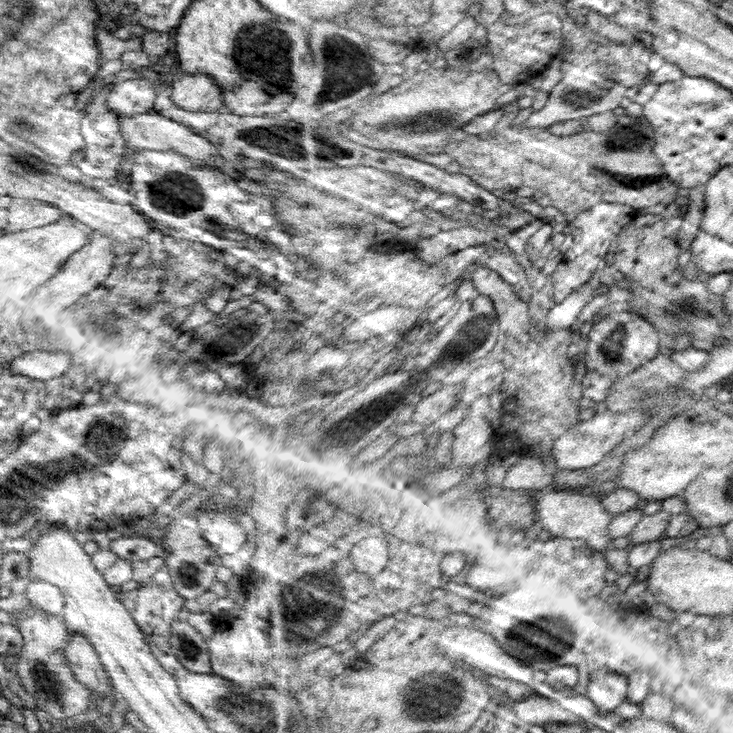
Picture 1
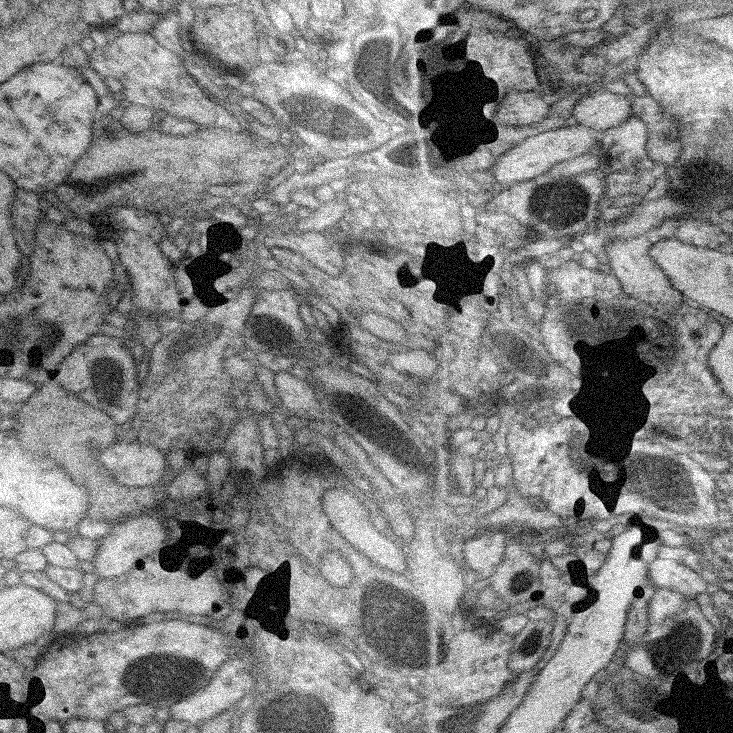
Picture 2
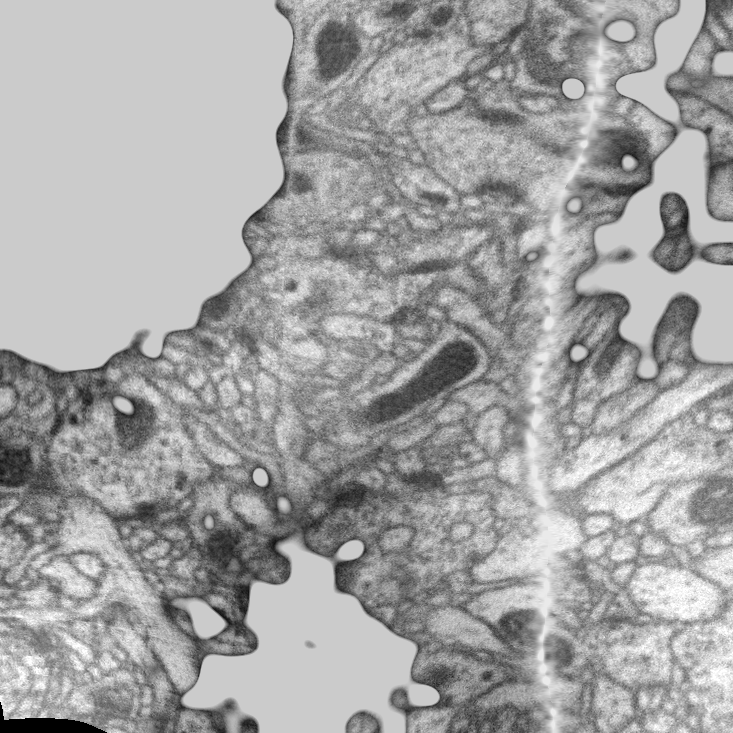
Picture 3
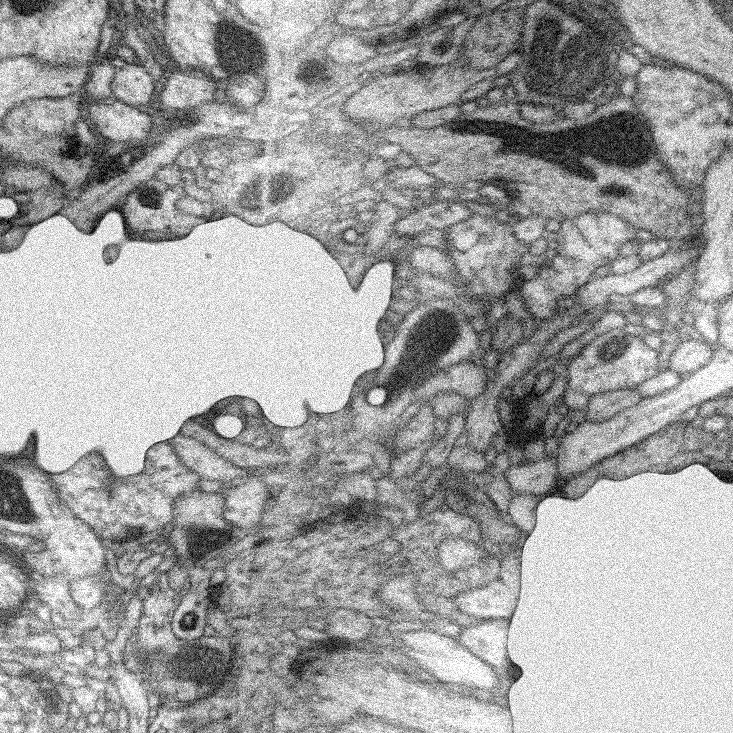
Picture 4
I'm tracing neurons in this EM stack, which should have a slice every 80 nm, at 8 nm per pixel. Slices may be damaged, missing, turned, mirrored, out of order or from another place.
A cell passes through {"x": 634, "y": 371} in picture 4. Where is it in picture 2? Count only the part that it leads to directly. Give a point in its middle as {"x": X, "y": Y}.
{"x": 97, "y": 368}

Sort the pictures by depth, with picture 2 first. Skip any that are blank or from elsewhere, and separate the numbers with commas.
2, 1, 3, 4

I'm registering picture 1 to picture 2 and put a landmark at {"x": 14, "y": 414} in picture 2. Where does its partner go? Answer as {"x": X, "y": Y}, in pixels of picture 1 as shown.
{"x": 705, "y": 384}

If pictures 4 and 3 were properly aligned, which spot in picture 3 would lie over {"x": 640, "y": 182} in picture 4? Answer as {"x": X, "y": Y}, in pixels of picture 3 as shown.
{"x": 635, "y": 180}

